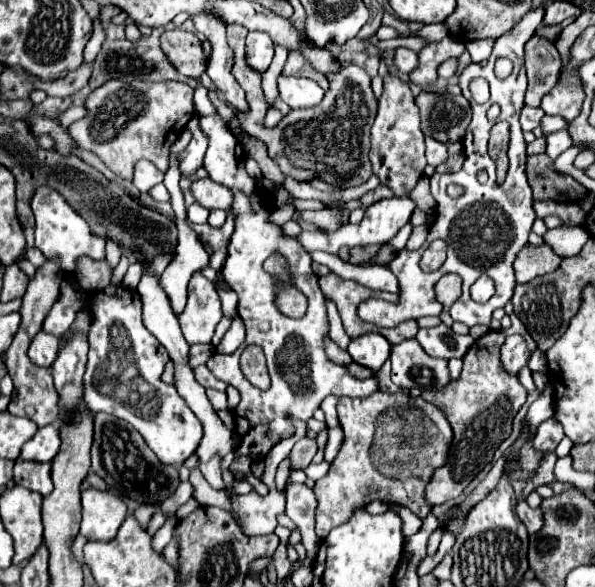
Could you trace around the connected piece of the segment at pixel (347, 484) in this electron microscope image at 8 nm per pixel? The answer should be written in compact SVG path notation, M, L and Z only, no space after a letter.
M375 391L367 397L341 397L339 421L345 431L341 451L329 473L313 487L317 495L317 535L325 539L333 527L347 523L353 513L371 501L409 507L419 519L433 509L425 501L425 487L435 469L445 465L453 441L447 417L421 397Z

